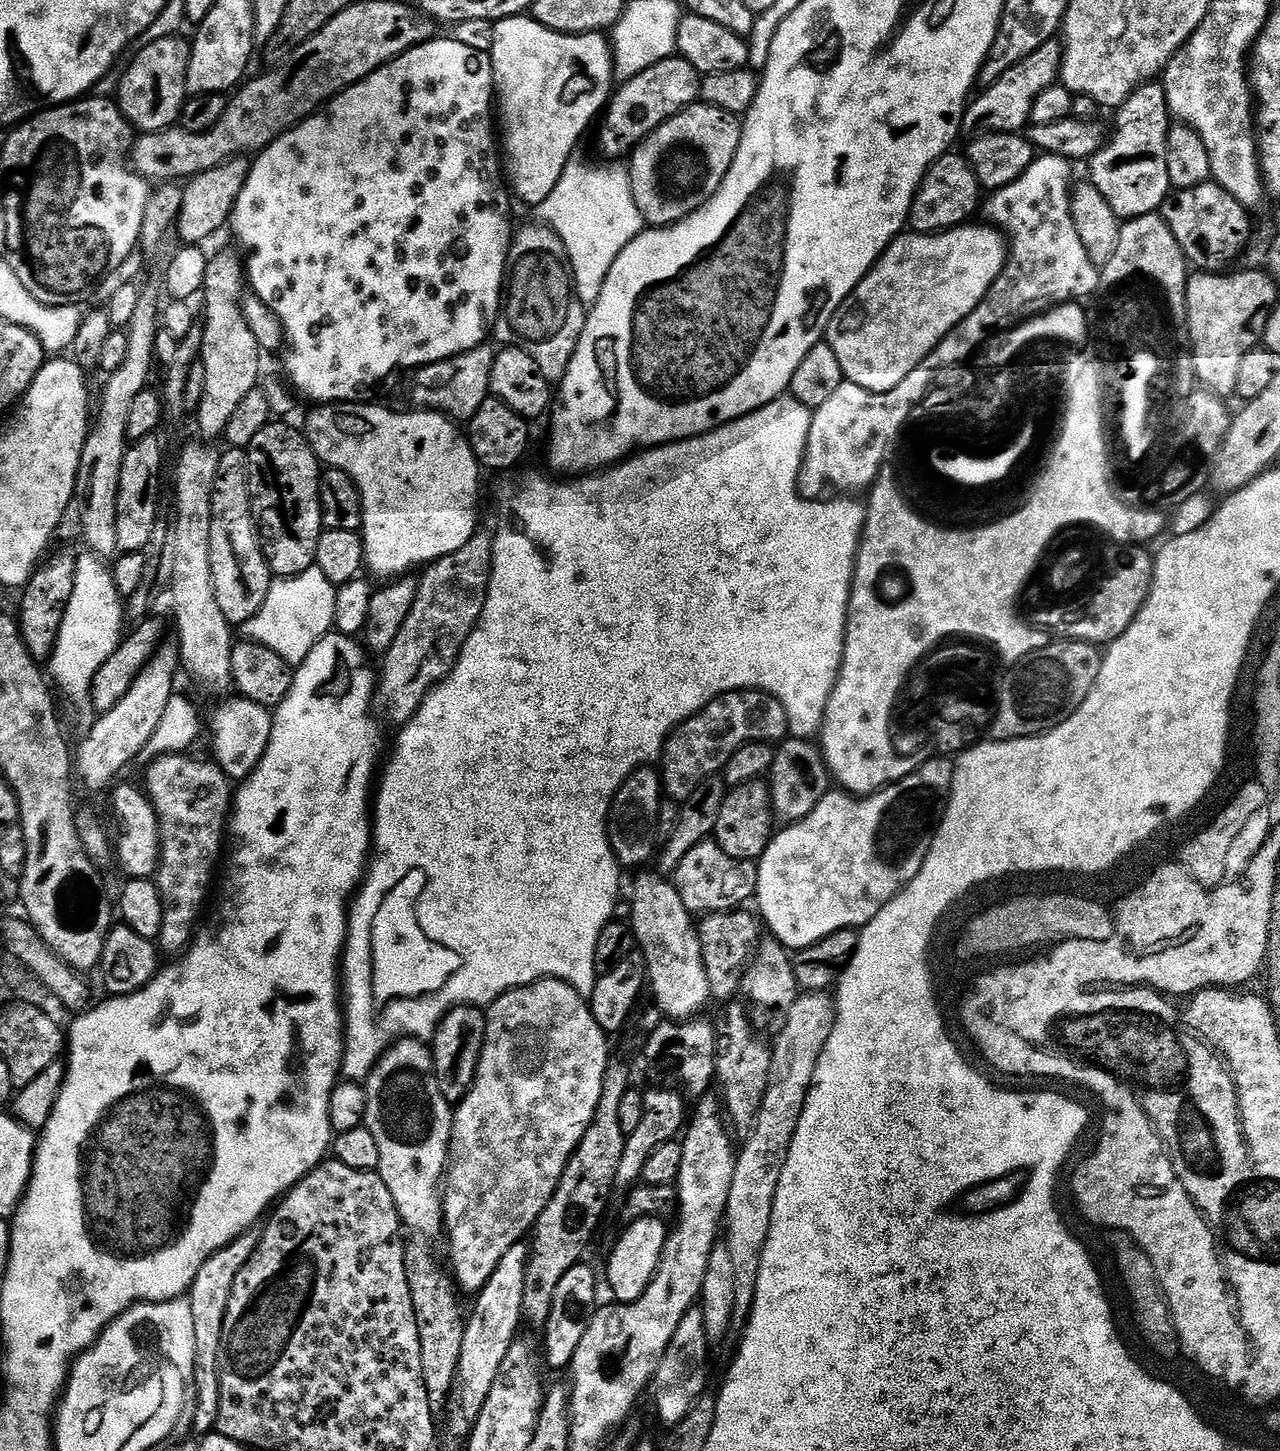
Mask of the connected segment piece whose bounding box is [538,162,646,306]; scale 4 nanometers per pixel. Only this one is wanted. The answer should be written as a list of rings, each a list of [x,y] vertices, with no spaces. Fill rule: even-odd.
[[[570,162],[564,167],[562,178],[554,190],[538,206],[539,219],[548,227],[553,228],[562,238],[562,242],[568,240],[566,254],[572,263],[572,276],[576,279],[577,289],[580,292],[580,300],[586,306],[598,302],[598,294],[602,294],[602,286],[606,282],[606,274],[610,274],[610,266],[614,266],[616,256],[622,254],[622,250],[640,232],[645,231],[644,219],[640,216],[638,206],[634,202],[632,182],[627,171],[620,168],[591,168],[588,164],[576,164]]]

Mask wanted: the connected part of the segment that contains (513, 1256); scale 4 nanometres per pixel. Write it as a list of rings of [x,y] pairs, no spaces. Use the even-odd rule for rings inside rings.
[[[520,1241],[507,1251],[503,1255],[502,1261],[500,1261],[494,1274],[487,1282],[487,1286],[477,1295],[476,1306],[472,1312],[472,1316],[467,1319],[464,1330],[464,1342],[462,1344],[461,1361],[459,1363],[457,1381],[458,1389],[456,1392],[456,1398],[458,1394],[458,1404],[462,1412],[462,1416],[465,1420],[458,1416],[452,1422],[452,1428],[456,1432],[464,1433],[467,1431],[468,1422],[474,1422],[478,1413],[481,1412],[482,1406],[486,1402],[486,1398],[489,1397],[489,1392],[493,1388],[494,1378],[497,1377],[497,1372],[501,1368],[502,1362],[506,1358],[506,1354],[509,1353],[509,1348],[513,1344],[517,1337],[518,1326],[521,1324],[524,1318],[524,1294],[525,1294],[525,1276],[528,1273],[528,1261],[531,1257],[531,1249],[525,1241]]]

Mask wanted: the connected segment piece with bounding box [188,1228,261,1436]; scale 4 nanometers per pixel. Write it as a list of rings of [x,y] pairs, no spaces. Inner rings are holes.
[[[249,1229],[227,1247],[220,1249],[200,1267],[188,1292],[191,1312],[194,1314],[196,1334],[196,1366],[194,1378],[194,1428],[197,1435],[209,1435],[219,1423],[221,1406],[220,1356],[222,1360],[224,1322],[229,1306],[230,1294],[233,1292],[234,1280],[242,1267],[256,1252],[260,1244],[261,1233],[257,1229]]]

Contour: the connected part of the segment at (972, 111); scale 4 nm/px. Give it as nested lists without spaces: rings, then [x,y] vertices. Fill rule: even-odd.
[[[1049,42],[1043,44],[1033,56],[1021,61],[1019,66],[1002,73],[995,84],[989,85],[984,90],[986,92],[967,105],[962,121],[963,127],[972,131],[972,134],[989,131],[1021,131],[1029,123],[1032,99],[1035,101],[1041,93],[1057,83],[1061,55],[1061,45]]]

